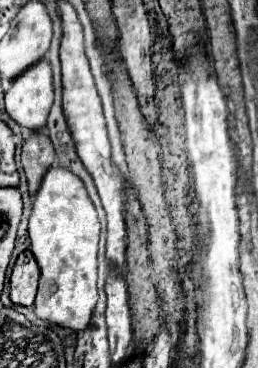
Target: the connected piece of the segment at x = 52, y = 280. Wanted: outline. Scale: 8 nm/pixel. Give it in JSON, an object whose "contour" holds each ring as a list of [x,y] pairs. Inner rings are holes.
{"contour":[[[52,167],[46,173],[34,197],[28,233],[32,241],[30,251],[42,273],[34,301],[36,315],[50,325],[66,327],[76,333],[84,331],[90,325],[90,317],[98,301],[96,255],[100,221],[90,197],[86,195],[84,183],[76,175],[70,175],[70,171],[62,171],[60,167]]]}

